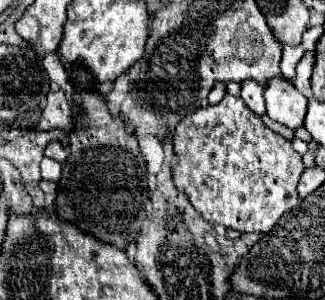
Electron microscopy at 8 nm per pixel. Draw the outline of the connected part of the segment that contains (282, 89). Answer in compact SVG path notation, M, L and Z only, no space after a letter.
M285 78L269 80L265 88L265 106L267 116L291 130L303 126L303 118L307 112L307 98Z

